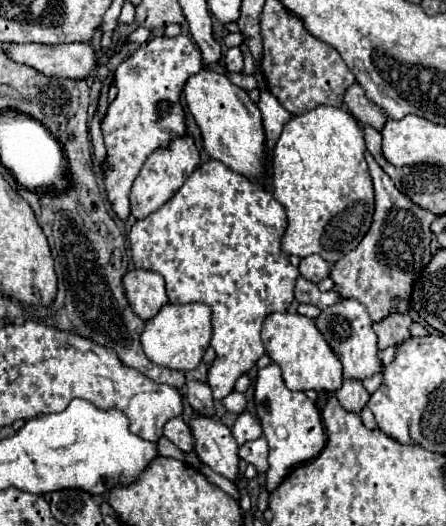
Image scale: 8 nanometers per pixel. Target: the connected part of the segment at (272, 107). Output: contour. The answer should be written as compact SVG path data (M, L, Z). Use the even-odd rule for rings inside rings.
M262 90L258 108L262 112L262 122L264 122L264 130L266 130L266 150L268 150L268 162L270 162L270 154L272 154L270 150L274 148L276 140L280 138L280 130L284 128L284 122L288 122L292 118L292 114L268 90Z

